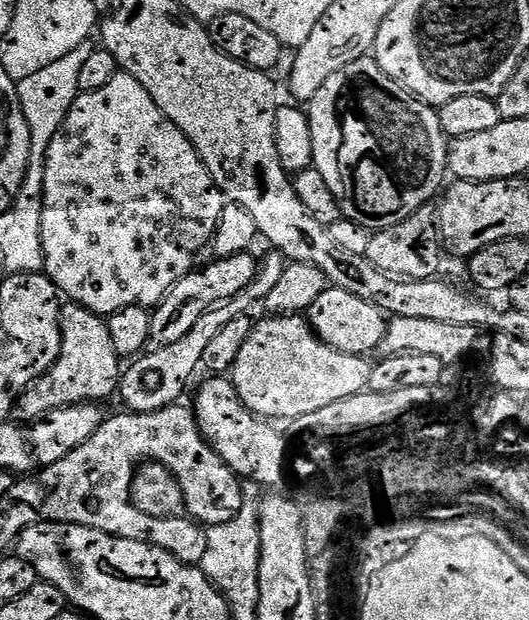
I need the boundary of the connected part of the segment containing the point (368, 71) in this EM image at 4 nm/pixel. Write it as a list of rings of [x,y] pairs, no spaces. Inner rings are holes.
[[[374,58],[358,59],[341,69],[341,73],[333,73],[321,85],[321,93],[311,99],[309,114],[313,129],[313,167],[325,177],[325,185],[329,185],[339,202],[342,218],[357,221],[357,225],[365,225],[372,233],[384,231],[424,210],[427,202],[440,194],[443,178],[449,175],[449,140],[441,129],[438,110],[393,81]]]

